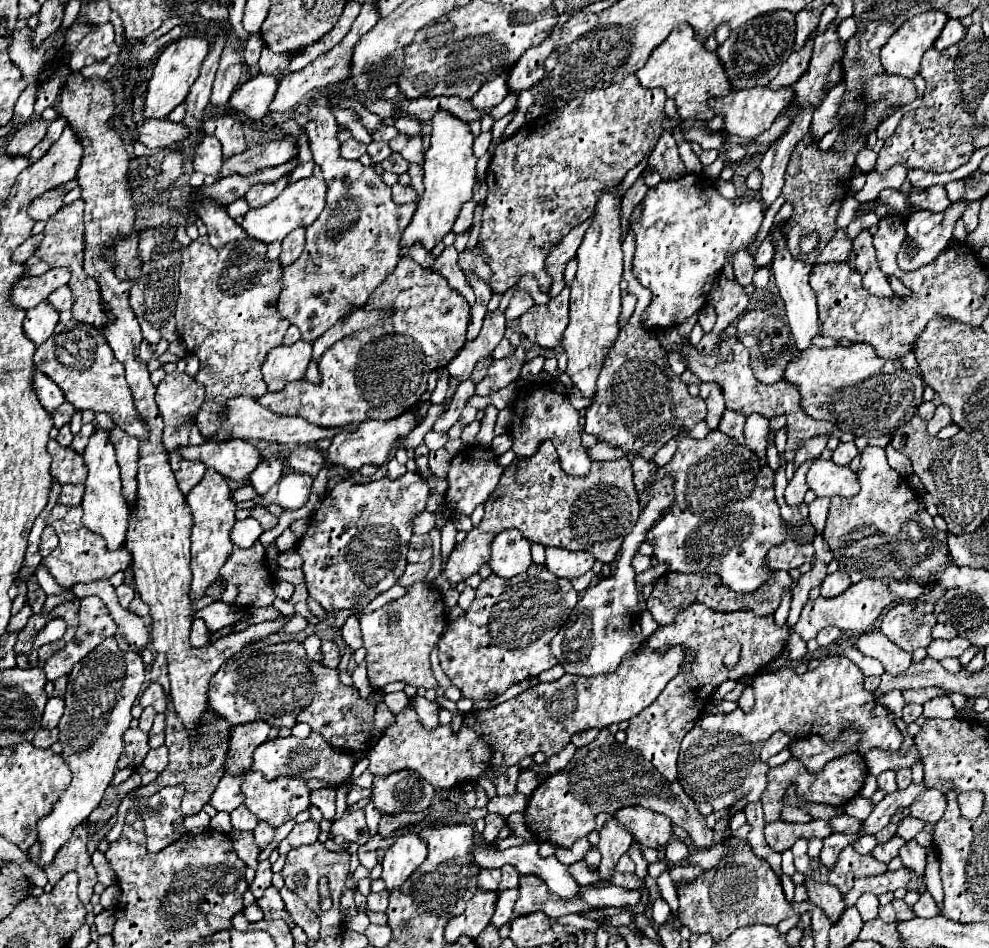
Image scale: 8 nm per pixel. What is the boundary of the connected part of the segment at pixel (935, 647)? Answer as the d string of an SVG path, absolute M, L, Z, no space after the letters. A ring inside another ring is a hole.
M959 636L953 640L933 640L927 646L927 656L933 660L943 660L947 656L959 656L967 648L969 648L969 642Z

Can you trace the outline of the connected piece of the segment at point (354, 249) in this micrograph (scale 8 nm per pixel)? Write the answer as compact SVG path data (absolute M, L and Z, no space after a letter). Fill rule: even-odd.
M315 92L309 100L301 102L291 112L291 120L295 120L307 132L313 160L321 166L327 184L327 204L321 216L311 226L307 226L305 252L297 258L297 262L281 266L281 294L277 300L277 310L283 318L287 318L301 330L303 342L317 340L325 330L329 330L337 320L347 316L351 310L363 308L369 294L395 270L401 234L405 226L411 222L413 210L417 208L413 202L395 204L391 200L391 186L387 186L381 180L381 176L375 174L373 166L363 166L359 160L345 160L341 156L341 142L337 140L339 126L327 104L327 92Z

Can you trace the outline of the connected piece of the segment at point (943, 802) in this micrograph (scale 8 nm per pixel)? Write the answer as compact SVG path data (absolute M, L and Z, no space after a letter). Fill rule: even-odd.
M931 788L931 790L925 792L925 794L921 794L921 796L913 802L913 806L909 806L911 814L913 814L915 818L921 818L921 820L927 822L927 824L939 822L941 816L943 816L943 812L945 812L945 808L947 808L947 798L945 798L945 794L941 794L941 792L935 790L935 788Z

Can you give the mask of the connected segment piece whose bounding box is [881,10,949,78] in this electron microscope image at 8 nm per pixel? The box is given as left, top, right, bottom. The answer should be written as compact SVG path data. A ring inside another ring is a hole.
M927 10L909 18L881 48L881 64L885 72L913 78L919 74L919 62L925 50L933 46L949 16L943 10Z

